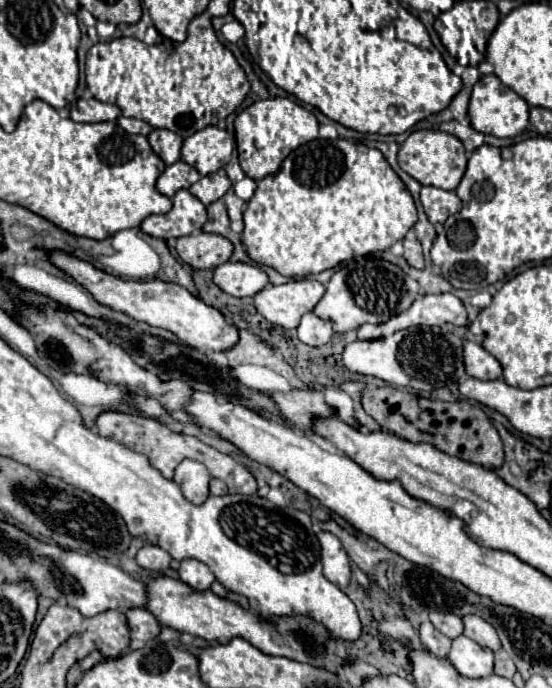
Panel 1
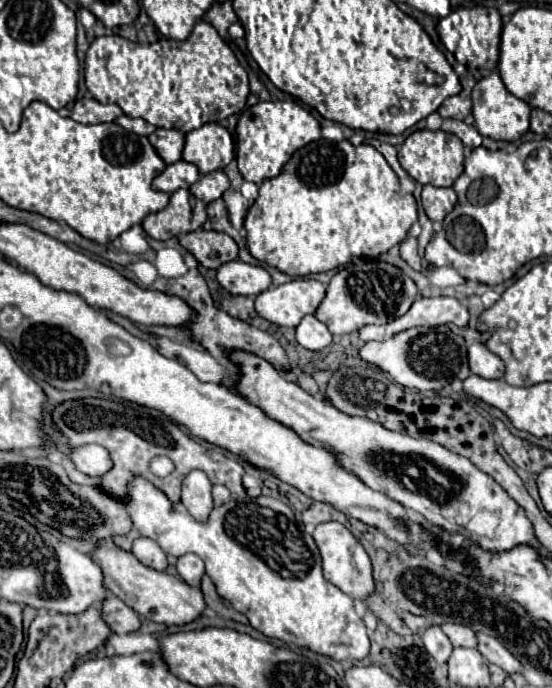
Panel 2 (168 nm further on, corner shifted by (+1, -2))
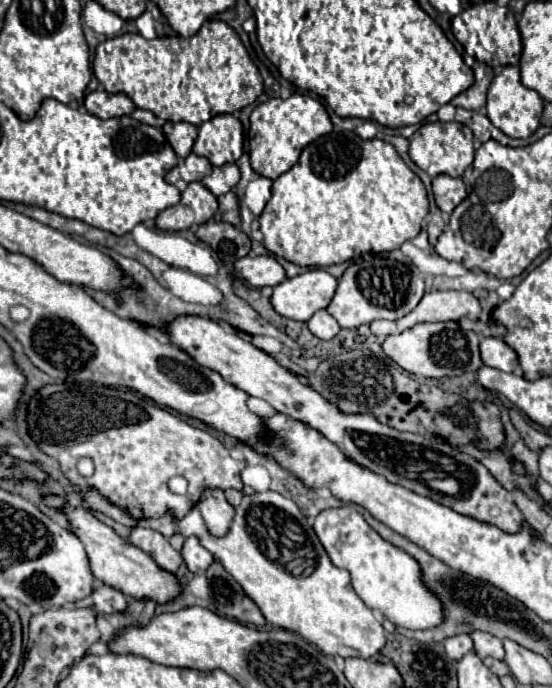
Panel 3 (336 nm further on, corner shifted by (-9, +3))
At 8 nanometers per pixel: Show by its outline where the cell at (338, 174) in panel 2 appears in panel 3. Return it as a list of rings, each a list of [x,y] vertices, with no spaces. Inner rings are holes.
[[[330,132],[330,134],[314,140],[312,144],[308,144],[302,150],[300,160],[288,172],[284,172],[282,176],[278,176],[274,180],[274,184],[272,184],[272,198],[268,200],[268,204],[266,204],[264,212],[260,214],[258,222],[260,222],[260,230],[264,234],[264,246],[266,246],[268,252],[272,252],[274,256],[280,256],[280,258],[286,258],[288,262],[298,264],[298,266],[324,268],[324,266],[342,264],[342,262],[350,260],[354,254],[364,254],[364,252],[378,254],[390,252],[394,248],[400,248],[402,242],[412,240],[414,236],[418,236],[418,232],[422,228],[422,220],[424,220],[426,214],[428,214],[428,194],[426,194],[426,188],[424,188],[422,180],[404,164],[404,160],[398,156],[398,152],[396,152],[396,148],[392,144],[388,144],[384,140],[378,140],[378,138],[362,140],[354,132]]]

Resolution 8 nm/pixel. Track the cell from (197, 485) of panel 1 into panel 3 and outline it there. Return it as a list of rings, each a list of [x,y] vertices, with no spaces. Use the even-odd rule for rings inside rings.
[[[206,488],[196,504],[202,512],[202,518],[214,536],[226,534],[230,526],[230,518],[234,518],[234,508],[226,502],[224,492],[220,488]]]

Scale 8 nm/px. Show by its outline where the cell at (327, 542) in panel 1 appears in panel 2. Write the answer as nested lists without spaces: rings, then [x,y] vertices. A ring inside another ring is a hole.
[[[328,521],[328,523],[316,525],[312,537],[314,537],[314,541],[320,549],[322,561],[324,561],[324,577],[354,599],[362,599],[362,601],[368,599],[374,591],[372,563],[370,563],[368,553],[360,545],[360,541],[352,535],[352,531],[338,521]]]

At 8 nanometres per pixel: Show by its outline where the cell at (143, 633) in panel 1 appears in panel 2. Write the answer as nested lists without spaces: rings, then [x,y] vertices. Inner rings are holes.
[[[108,593],[102,603],[102,619],[108,623],[112,633],[124,635],[140,629],[140,615],[134,613],[124,601],[116,599],[116,595]]]

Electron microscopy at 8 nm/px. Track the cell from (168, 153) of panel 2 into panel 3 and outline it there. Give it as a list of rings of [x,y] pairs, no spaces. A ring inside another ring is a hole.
[[[166,122],[162,126],[162,130],[164,130],[170,146],[174,148],[174,152],[180,158],[186,158],[192,152],[192,144],[194,144],[194,138],[198,134],[198,130],[192,124],[188,124],[188,122],[178,122],[178,124]]]

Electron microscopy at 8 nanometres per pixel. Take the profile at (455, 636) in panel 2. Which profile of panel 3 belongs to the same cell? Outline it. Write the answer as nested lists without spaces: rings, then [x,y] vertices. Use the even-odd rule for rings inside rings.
[[[474,630],[470,632],[470,638],[474,642],[474,650],[478,652],[480,658],[486,658],[486,656],[492,656],[492,658],[498,658],[502,660],[504,654],[502,654],[502,640],[488,634],[488,632],[480,632],[480,630]]]

